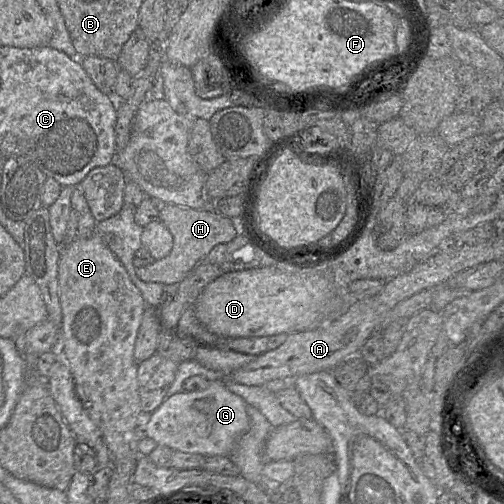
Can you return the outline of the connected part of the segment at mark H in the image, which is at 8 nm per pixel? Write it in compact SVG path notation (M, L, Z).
M209 202L210 206L206 206L202 209L193 209L188 206L179 206L175 204L165 204L161 208L159 220L172 234L173 248L170 254L165 258L155 260L154 263L150 265L136 269L135 272L142 281L161 284L179 284L210 253L213 247L221 243L228 243L237 236L232 219L217 212L213 208L213 203L215 202Z

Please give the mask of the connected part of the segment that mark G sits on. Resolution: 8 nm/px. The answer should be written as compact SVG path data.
M225 380L210 381L205 390L178 392L150 415L145 436L173 451L200 454L205 457L229 456L238 439L249 429L247 404L225 385Z

